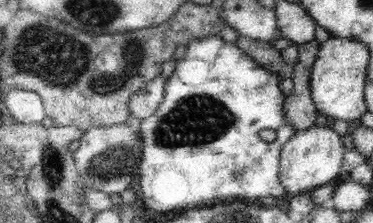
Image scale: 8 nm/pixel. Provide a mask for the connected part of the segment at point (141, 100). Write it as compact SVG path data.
M159 74L151 82L145 84L141 90L133 93L128 102L128 114L135 116L135 118L141 118L141 120L155 114L164 97L164 84L166 80Z

